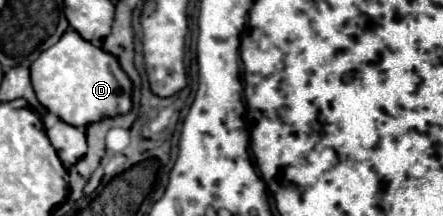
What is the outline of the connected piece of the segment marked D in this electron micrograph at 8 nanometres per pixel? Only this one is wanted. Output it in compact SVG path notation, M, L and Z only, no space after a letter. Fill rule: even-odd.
M67 30L57 44L43 50L30 65L30 78L37 100L63 122L87 126L99 116L117 116L131 110L131 80L119 68L115 56L95 48L75 30Z

